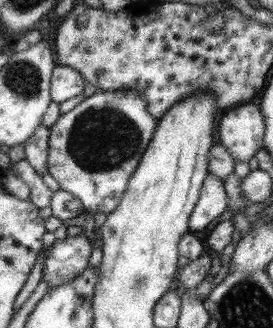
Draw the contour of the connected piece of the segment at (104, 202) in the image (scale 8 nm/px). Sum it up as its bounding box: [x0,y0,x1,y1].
[45,91,157,215]

